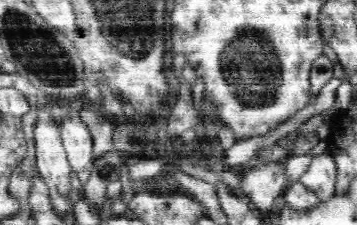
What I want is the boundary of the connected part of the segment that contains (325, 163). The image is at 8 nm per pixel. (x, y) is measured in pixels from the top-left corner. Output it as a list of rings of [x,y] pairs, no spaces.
[[[326,152],[312,158],[308,170],[299,178],[299,182],[324,202],[334,198],[336,194],[337,174],[336,161]]]

